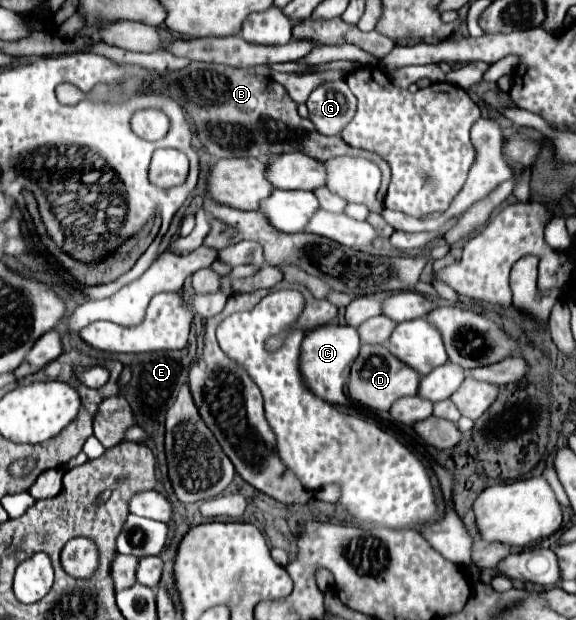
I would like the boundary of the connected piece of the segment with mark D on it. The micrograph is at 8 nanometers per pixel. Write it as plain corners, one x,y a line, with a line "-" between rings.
364,344
350,370
348,394
352,400
368,406
374,412
388,412
390,406
398,398
414,396
418,392
418,384
420,384
420,376
412,368
402,364
400,360
390,356
386,346
366,346

